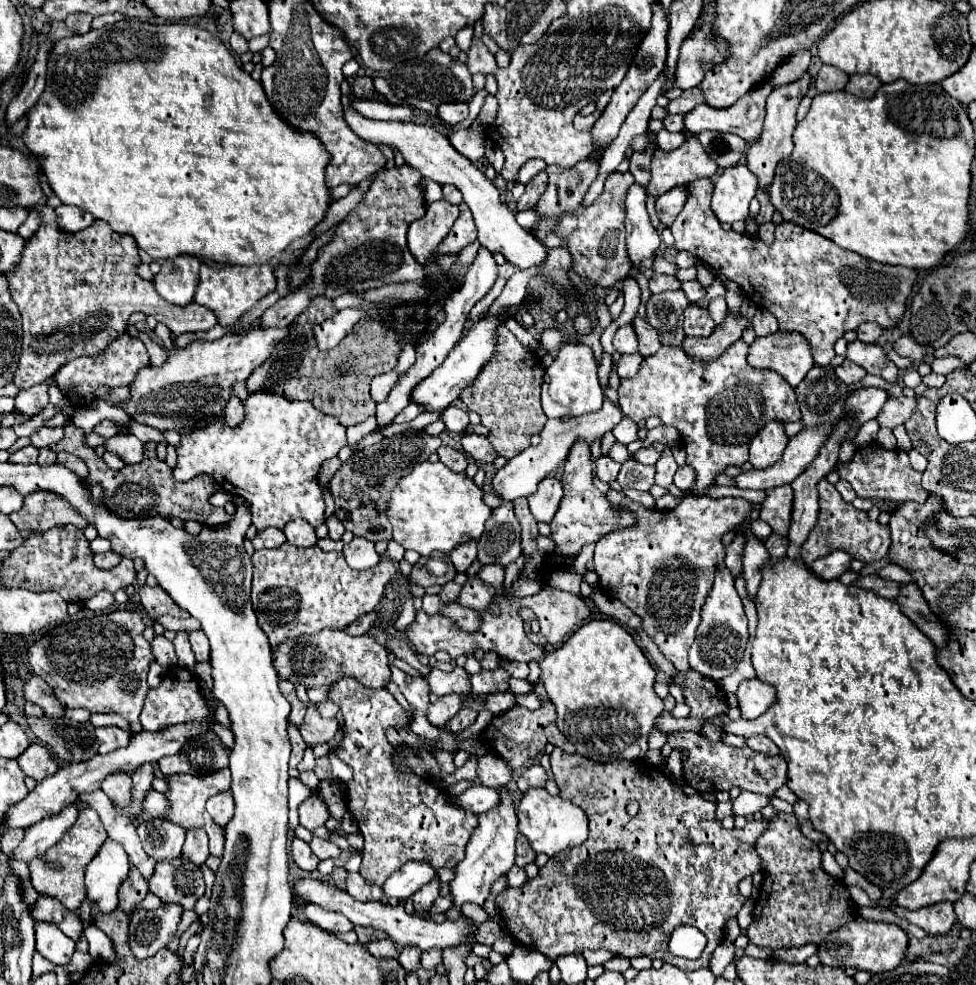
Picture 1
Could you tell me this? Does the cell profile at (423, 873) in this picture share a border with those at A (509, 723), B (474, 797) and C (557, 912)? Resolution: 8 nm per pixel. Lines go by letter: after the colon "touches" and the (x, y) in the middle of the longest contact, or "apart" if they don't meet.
A: apart
B: apart
C: apart

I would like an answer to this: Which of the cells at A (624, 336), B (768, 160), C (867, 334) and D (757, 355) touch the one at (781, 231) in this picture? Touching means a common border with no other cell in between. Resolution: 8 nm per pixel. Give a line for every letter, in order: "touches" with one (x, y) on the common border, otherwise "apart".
A: apart
B: apart
C: touches (871, 322)
D: touches (804, 337)

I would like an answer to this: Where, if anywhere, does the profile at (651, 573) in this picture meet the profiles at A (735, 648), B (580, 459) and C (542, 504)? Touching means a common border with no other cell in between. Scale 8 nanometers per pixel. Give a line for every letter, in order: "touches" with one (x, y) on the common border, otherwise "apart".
A: touches (700, 614)
B: touches (620, 511)
C: apart

